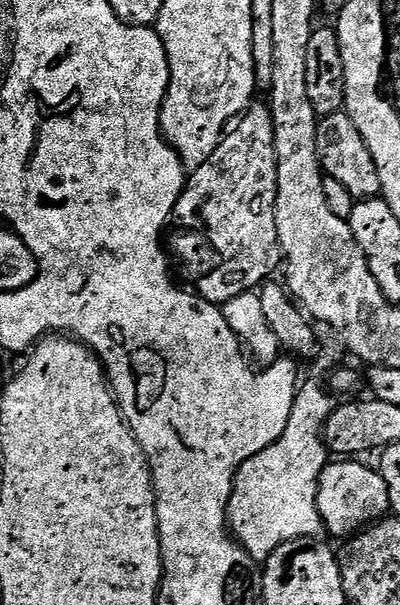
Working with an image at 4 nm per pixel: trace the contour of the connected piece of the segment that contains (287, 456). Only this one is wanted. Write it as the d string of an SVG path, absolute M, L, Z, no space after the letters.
M305 380L296 393L294 411L290 413L286 431L274 444L266 447L266 451L258 451L258 455L246 459L246 463L242 463L236 472L236 484L230 502L230 529L244 550L258 563L267 561L268 556L282 543L297 541L299 537L316 537L321 532L318 487L324 468L330 464L330 450L324 443L324 424L334 408L333 394L325 389L316 381Z

